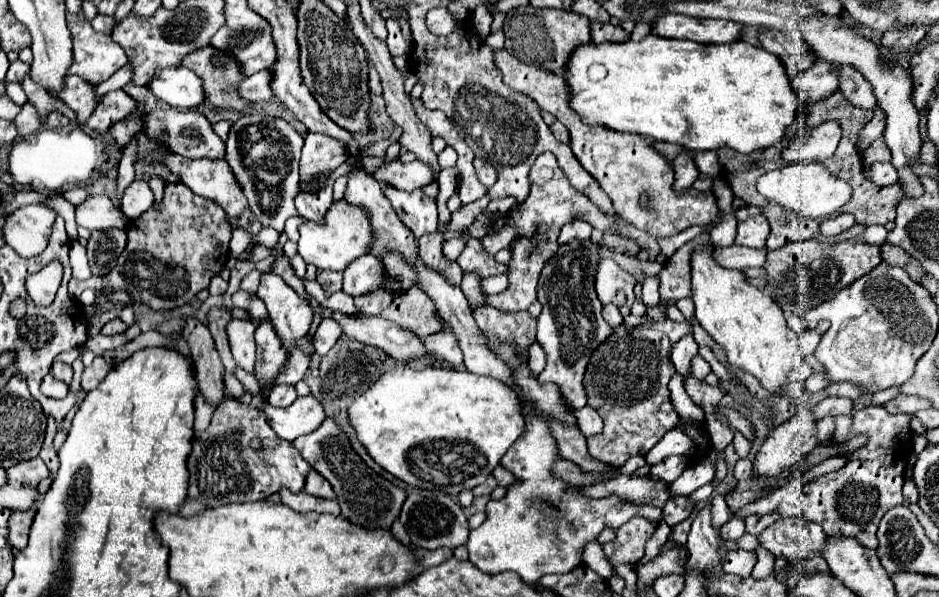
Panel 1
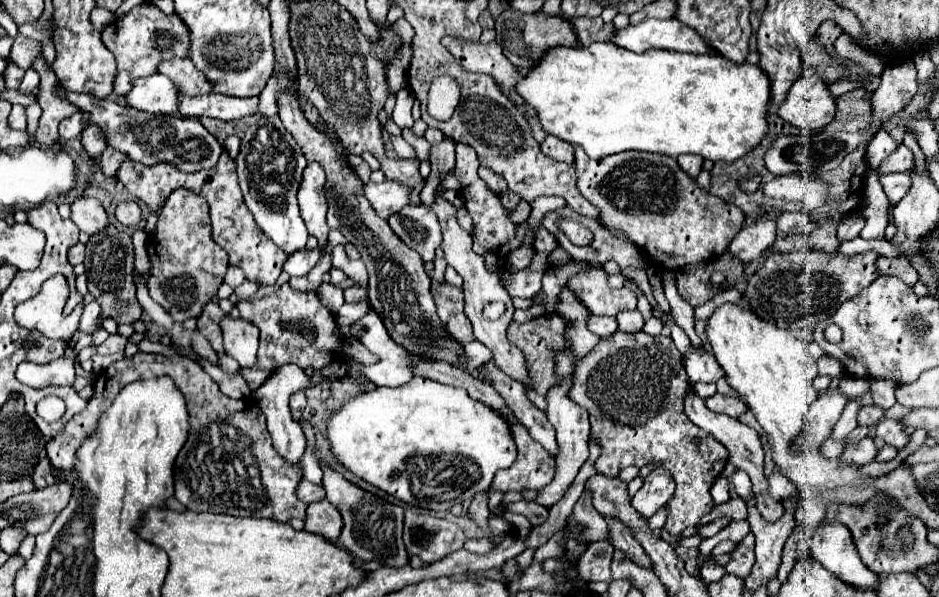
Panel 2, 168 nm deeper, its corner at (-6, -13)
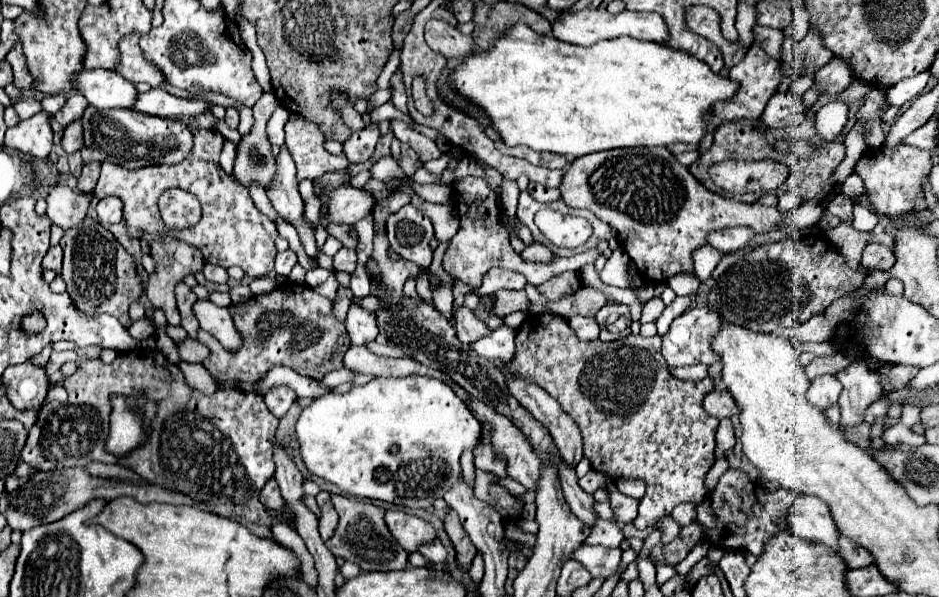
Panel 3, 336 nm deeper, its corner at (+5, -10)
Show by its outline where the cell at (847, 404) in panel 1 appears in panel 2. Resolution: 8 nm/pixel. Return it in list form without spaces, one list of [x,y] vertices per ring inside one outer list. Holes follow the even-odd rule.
[[[864,406],[858,414],[860,426],[876,426],[884,418],[884,410],[880,406]]]

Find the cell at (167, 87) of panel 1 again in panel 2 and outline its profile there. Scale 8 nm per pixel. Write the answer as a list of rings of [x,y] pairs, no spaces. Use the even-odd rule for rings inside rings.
[[[162,74],[148,78],[136,78],[132,90],[124,96],[126,106],[132,106],[150,114],[176,114],[178,112],[178,88]]]

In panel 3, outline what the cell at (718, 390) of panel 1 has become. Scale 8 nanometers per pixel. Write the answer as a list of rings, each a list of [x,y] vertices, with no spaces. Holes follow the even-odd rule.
[[[713,389],[711,393],[705,395],[703,399],[703,409],[707,415],[717,417],[717,419],[725,419],[725,417],[733,417],[737,415],[737,405],[733,403],[733,397],[727,391],[717,391]]]

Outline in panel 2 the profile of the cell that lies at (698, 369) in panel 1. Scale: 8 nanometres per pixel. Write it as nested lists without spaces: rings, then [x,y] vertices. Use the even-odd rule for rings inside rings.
[[[690,346],[690,350],[684,354],[684,368],[688,372],[690,382],[716,382],[724,376],[724,370],[716,362],[716,358],[706,352],[704,348]]]

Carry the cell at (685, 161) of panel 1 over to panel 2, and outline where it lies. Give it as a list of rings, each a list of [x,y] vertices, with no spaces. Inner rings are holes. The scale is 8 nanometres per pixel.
[[[682,154],[678,158],[678,164],[684,172],[688,172],[692,178],[698,176],[698,172],[702,170],[702,158],[698,154]]]

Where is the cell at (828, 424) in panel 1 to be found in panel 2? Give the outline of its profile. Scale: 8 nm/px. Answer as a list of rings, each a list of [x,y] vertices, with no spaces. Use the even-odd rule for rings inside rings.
[[[858,398],[858,400],[850,400],[850,402],[846,404],[840,420],[836,422],[836,426],[834,426],[834,430],[832,430],[832,436],[834,436],[836,440],[844,442],[846,434],[852,432],[852,430],[858,426],[858,424],[856,424],[856,416],[858,416],[858,410],[860,410],[860,408],[862,408],[860,398]]]

